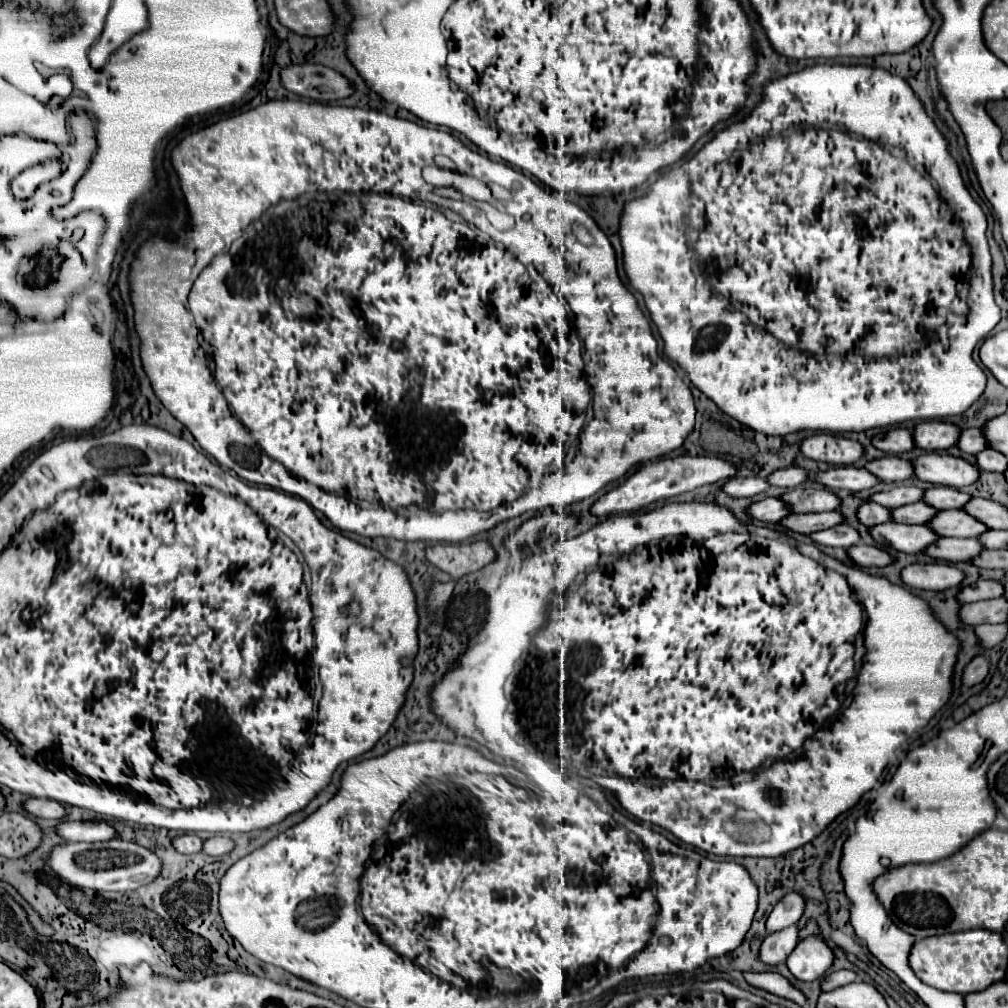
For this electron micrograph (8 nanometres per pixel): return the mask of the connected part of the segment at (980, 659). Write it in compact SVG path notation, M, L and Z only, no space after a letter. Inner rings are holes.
M977 656L963 672L963 684L975 686L981 684L989 676L989 660L985 656Z

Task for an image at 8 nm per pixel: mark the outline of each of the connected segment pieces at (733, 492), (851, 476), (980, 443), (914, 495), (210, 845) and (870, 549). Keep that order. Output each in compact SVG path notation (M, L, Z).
M733 478L729 480L723 490L729 496L755 496L755 494L765 494L769 490L769 482L765 478Z
M843 466L843 468L833 468L829 472L817 474L815 482L831 488L831 490L851 490L851 492L861 492L869 490L875 484L879 484L879 478L873 476L865 468L853 468L853 466Z
M967 428L961 432L959 448L967 454L979 454L987 446L987 438L981 428Z
M897 486L897 488L891 488L887 492L875 494L871 500L877 504L883 504L887 508L899 508L899 506L915 504L915 502L923 500L923 494L925 494L925 490L915 488L915 486Z
M211 836L205 840L203 852L209 856L223 856L235 848L235 842L229 836Z
M865 544L849 548L847 554L859 566L889 566L895 560L887 550L877 546L865 546Z

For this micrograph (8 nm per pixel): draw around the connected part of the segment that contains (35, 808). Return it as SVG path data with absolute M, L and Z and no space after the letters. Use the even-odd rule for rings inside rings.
M31 798L25 802L25 810L31 812L33 816L39 818L55 818L55 820L65 820L67 810L63 804L55 800L45 800L45 798Z

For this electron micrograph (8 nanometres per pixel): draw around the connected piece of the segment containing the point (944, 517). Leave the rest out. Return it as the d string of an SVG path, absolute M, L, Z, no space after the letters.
M941 510L933 518L933 522L929 522L929 526L941 536L955 538L979 538L983 532L989 530L983 522L979 522L965 510Z

